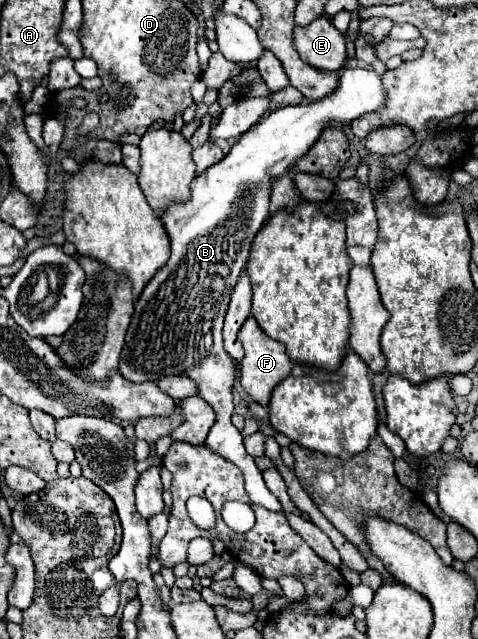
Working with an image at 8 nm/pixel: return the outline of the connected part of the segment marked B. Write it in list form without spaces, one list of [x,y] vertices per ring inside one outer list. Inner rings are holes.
[[[345,68],[339,74],[335,92],[311,104],[283,106],[267,114],[233,144],[219,164],[195,176],[191,202],[173,204],[161,214],[171,240],[171,258],[135,302],[135,314],[127,330],[119,372],[131,382],[159,380],[167,374],[189,376],[197,384],[199,396],[203,396],[217,416],[205,445],[224,458],[231,458],[243,470],[251,504],[265,506],[267,510],[281,510],[281,504],[267,490],[261,470],[255,466],[253,456],[245,452],[243,438],[231,424],[235,366],[223,350],[223,318],[233,286],[247,264],[251,242],[269,216],[271,182],[309,152],[323,128],[333,122],[351,124],[363,114],[377,112],[385,106],[385,96],[381,76],[375,70]]]

